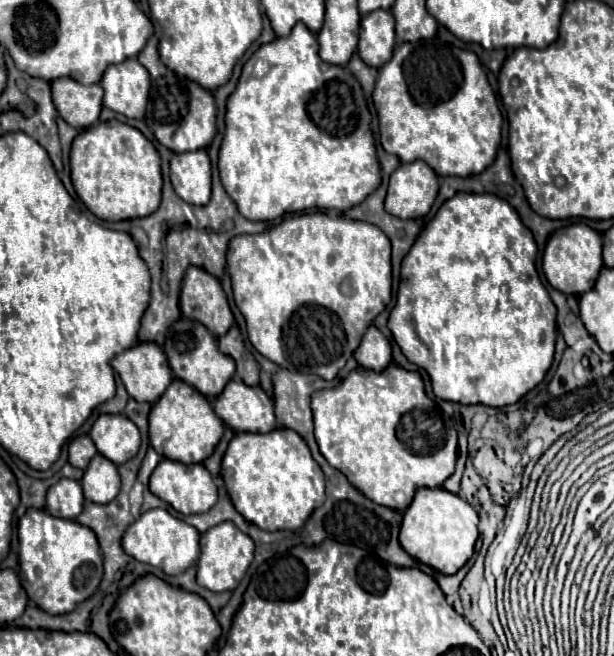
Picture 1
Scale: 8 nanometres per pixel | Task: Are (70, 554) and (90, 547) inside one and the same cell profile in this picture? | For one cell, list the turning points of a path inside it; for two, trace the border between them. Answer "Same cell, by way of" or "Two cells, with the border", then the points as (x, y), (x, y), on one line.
Same cell, by way of (80, 552)

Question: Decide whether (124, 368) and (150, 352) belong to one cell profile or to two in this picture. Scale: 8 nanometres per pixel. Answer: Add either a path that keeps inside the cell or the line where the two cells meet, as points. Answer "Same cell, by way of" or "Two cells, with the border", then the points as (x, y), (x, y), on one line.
Same cell, by way of (123, 363), (136, 352)

